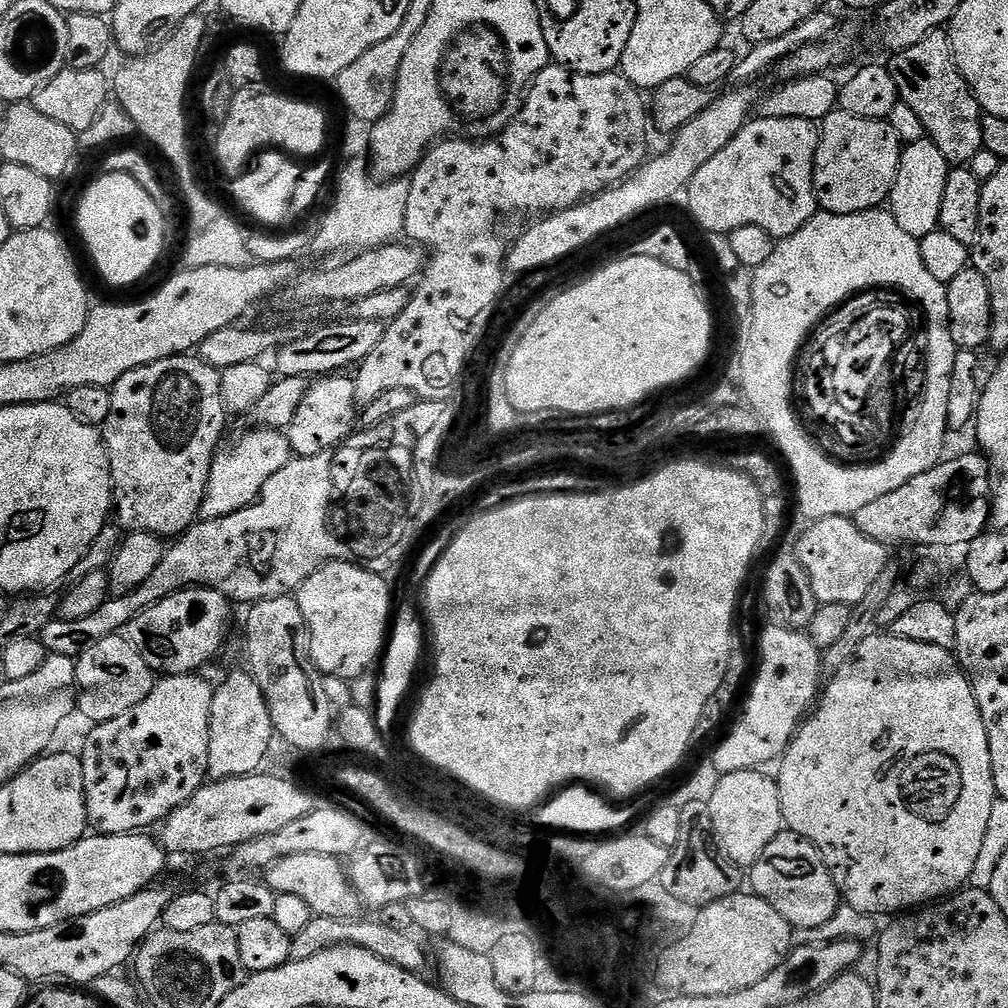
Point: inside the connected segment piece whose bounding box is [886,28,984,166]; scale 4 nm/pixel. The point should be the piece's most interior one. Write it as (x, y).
(929, 81)

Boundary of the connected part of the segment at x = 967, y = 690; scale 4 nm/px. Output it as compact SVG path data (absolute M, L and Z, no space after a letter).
M891 634L865 637L849 663L823 685L814 711L796 729L792 743L785 750L778 767L784 828L795 836L806 838L816 847L822 862L830 870L841 901L845 905L848 903L854 911L865 912L868 916L884 916L887 912L904 914L947 898L968 884L974 861L978 859L980 847L986 838L990 810L998 797L994 786L994 770L990 766L990 742L986 738L986 726L982 722L972 684L960 669L960 661L949 649L930 646L926 642L910 642Z

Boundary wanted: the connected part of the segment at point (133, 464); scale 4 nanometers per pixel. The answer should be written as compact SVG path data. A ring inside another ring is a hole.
M192 354L183 356L171 356L158 362L150 362L146 366L138 366L113 384L110 398L110 418L106 418L102 429L104 449L108 451L108 461L112 471L112 499L114 501L114 520L125 533L149 532L161 538L179 538L197 523L202 506L202 498L206 494L206 486L210 478L212 461L216 459L216 453L221 447L220 439L224 436L224 416L226 409L222 402L222 390L220 389L220 372L211 368L204 360Z

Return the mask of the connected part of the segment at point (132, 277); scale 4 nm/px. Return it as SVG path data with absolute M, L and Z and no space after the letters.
M110 172L101 177L85 190L76 224L97 270L112 284L136 284L164 252L164 215L154 198L126 173Z

